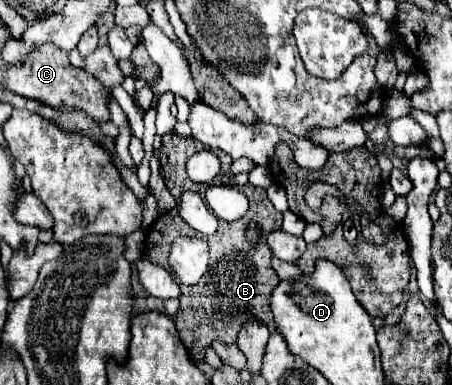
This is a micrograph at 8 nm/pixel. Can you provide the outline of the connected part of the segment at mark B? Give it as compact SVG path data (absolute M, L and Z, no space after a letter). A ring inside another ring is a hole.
M261 188L248 189L245 193L249 198L249 216L243 216L237 222L223 222L219 230L207 238L209 252L211 252L211 264L205 276L199 280L199 284L181 288L181 308L175 318L179 336L191 356L193 362L205 358L205 350L217 340L223 344L235 344L237 334L241 330L241 322L245 318L257 318L259 322L265 322L269 326L269 332L275 332L275 322L273 322L273 312L269 306L269 298L273 288L279 284L279 276L271 268L271 250L265 242L267 234L273 230L281 230L281 212L277 212L269 198L267 192ZM247 222L255 222L261 226L263 236L257 240L257 244L249 244L245 238L243 226Z

